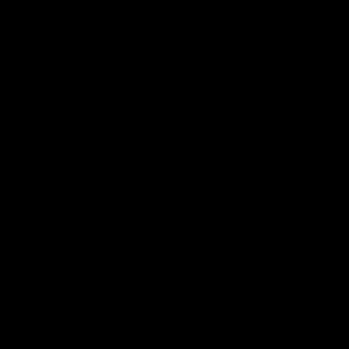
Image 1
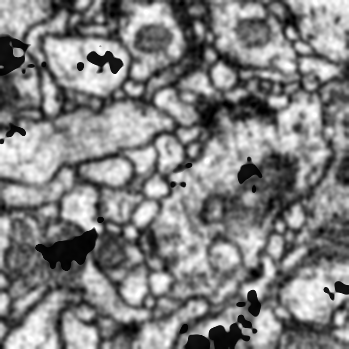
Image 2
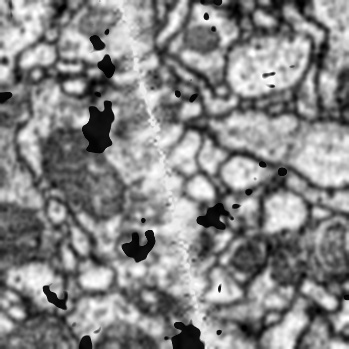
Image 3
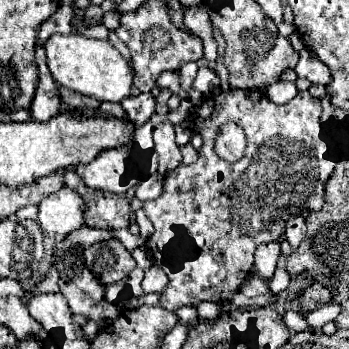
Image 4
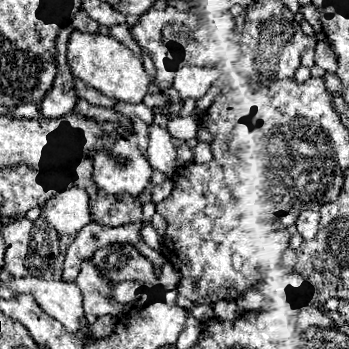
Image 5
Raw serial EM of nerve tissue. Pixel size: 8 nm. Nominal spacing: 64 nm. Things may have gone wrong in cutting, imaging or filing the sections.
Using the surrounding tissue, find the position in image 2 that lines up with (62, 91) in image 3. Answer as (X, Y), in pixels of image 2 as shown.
(290, 103)

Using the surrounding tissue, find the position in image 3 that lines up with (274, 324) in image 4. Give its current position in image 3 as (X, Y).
(77, 312)

